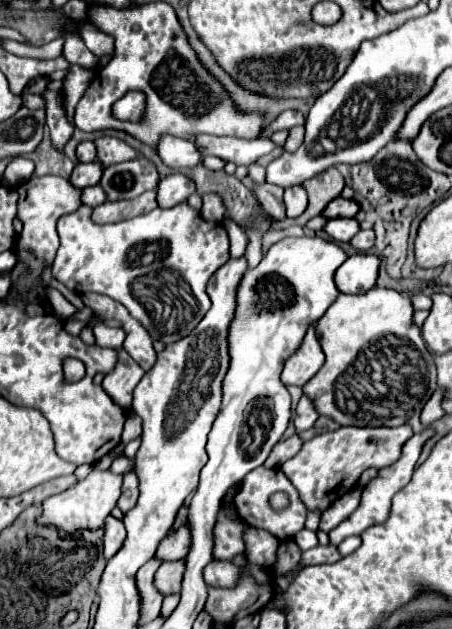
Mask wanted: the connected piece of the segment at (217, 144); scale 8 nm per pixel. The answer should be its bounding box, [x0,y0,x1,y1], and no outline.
[196,136,276,166]

